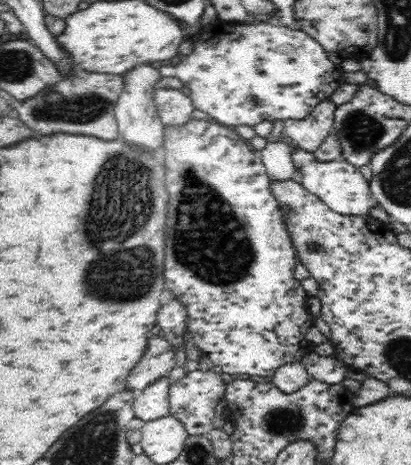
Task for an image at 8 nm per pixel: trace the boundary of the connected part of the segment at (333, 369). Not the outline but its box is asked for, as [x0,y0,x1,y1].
[301,350,350,384]

